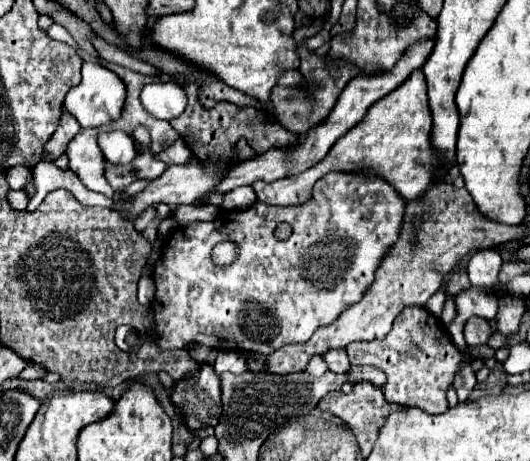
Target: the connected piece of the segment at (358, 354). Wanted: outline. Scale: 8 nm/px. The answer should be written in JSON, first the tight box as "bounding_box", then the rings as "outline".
{"bounding_box":[347,306,465,414],"outline":[[[421,306],[403,310],[403,314],[399,314],[399,318],[395,318],[391,332],[383,340],[353,342],[351,346],[347,346],[347,354],[349,354],[351,364],[371,364],[371,366],[381,368],[387,374],[387,384],[381,388],[387,402],[391,402],[391,404],[395,402],[401,406],[419,406],[421,410],[425,410],[429,414],[441,414],[449,408],[445,392],[451,386],[453,376],[459,372],[459,366],[465,360],[465,352],[455,348],[455,344],[451,342],[451,338],[447,334],[447,328]]]}

